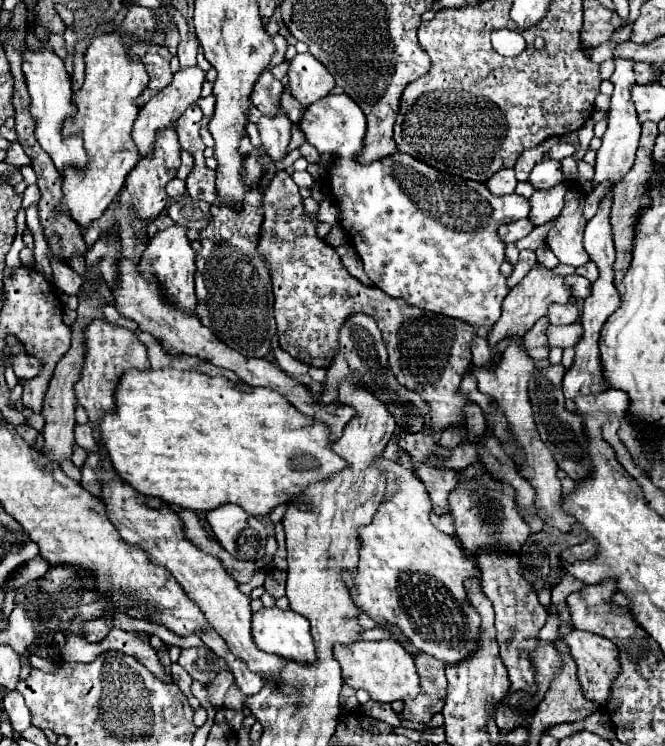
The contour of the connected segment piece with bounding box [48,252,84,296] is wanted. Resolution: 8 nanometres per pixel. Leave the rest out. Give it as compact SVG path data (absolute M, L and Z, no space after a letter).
M48 252L50 260L52 260L52 270L54 270L54 284L66 294L66 296L76 296L80 286L82 286L82 276L78 272L74 272L72 268L64 266L64 264L58 264L54 254Z

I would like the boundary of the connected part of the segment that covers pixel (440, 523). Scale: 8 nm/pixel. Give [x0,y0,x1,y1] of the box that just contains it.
[430,511,454,536]

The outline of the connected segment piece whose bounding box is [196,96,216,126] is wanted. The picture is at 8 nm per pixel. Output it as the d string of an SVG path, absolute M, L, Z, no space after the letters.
M208 96L208 98L198 98L198 106L200 106L200 110L202 110L202 114L204 114L204 118L202 118L202 126L208 126L208 122L212 120L212 114L214 114L214 102L216 102L216 98L214 96Z

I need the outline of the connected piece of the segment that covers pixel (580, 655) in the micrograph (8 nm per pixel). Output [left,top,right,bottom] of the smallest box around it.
[564,630,620,708]

